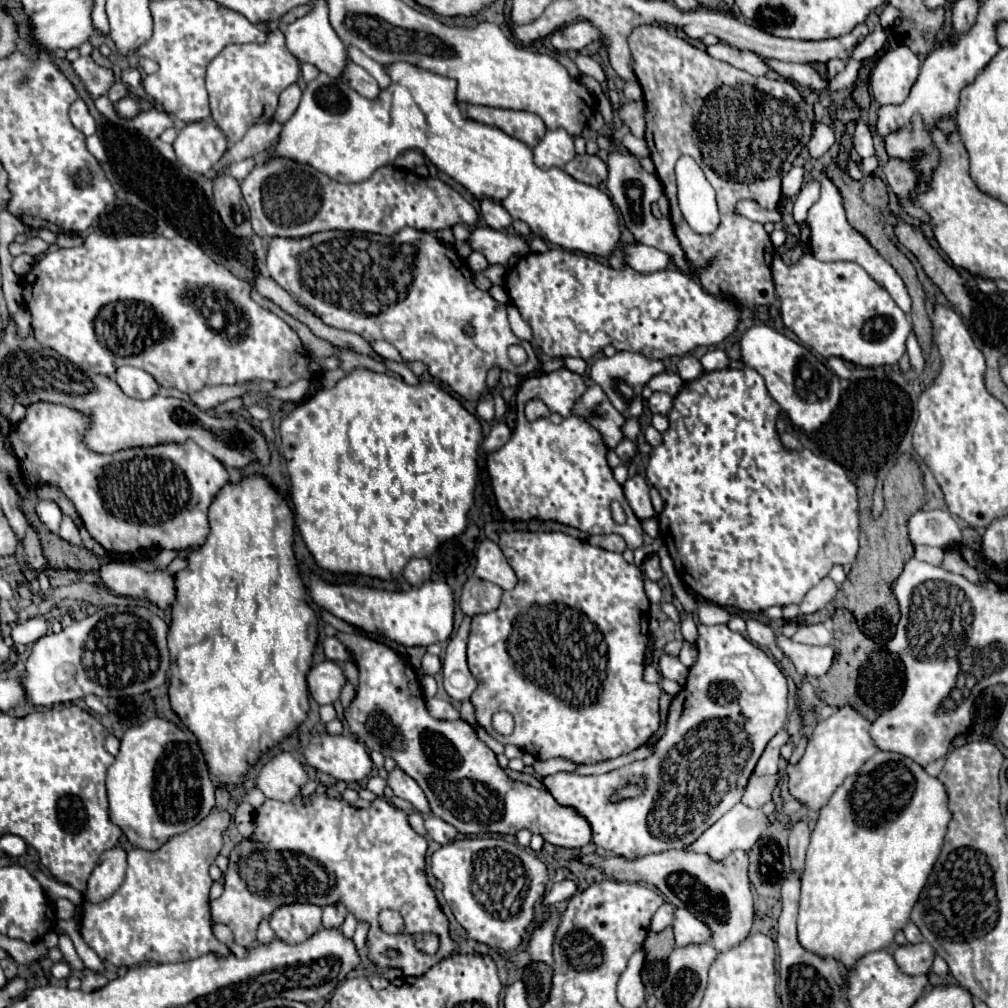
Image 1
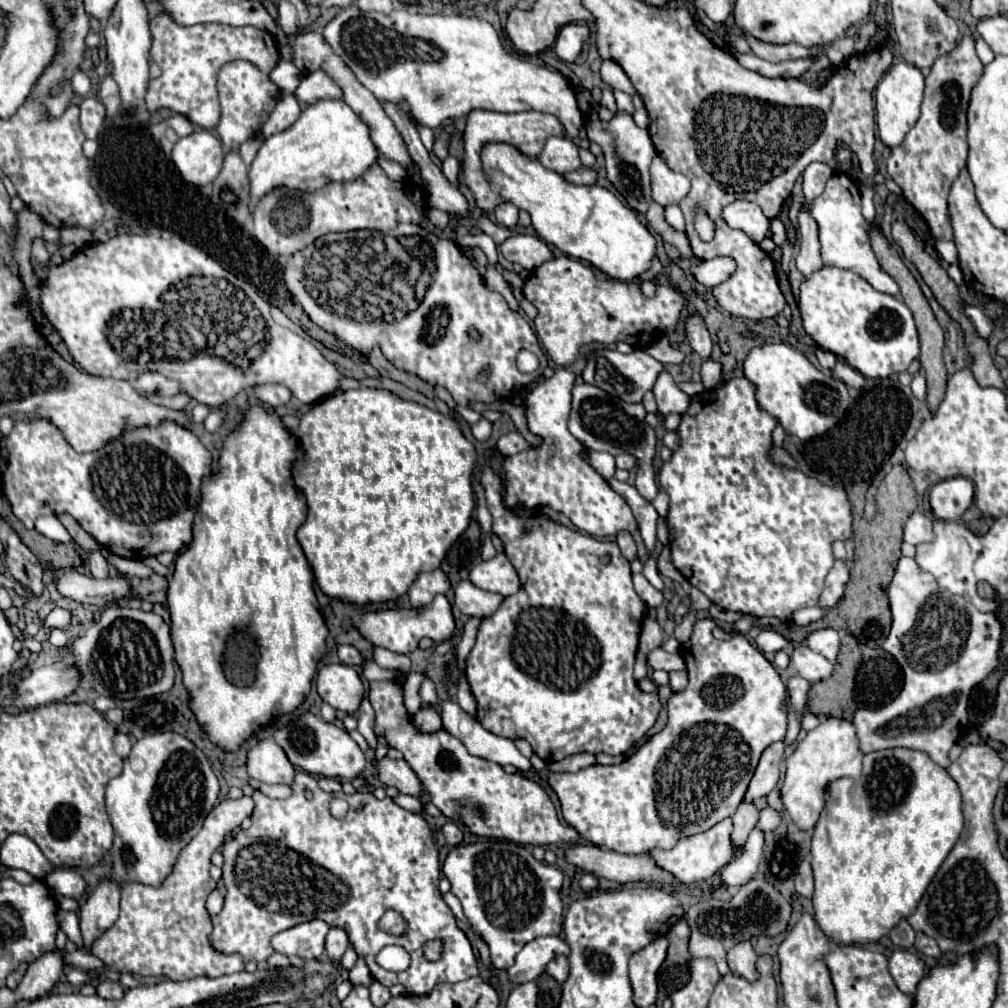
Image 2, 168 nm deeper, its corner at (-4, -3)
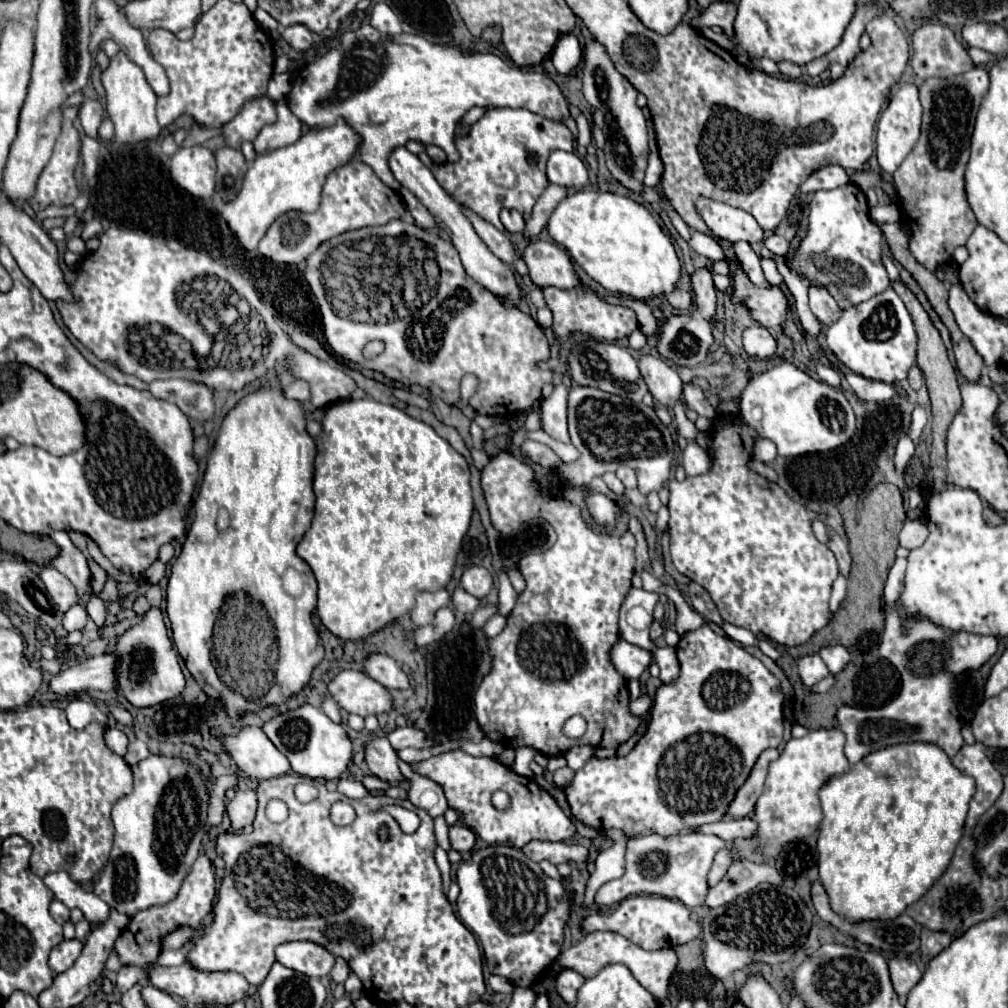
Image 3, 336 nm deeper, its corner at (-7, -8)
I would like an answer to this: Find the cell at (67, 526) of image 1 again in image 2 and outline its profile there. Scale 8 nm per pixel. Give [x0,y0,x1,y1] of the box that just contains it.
[88,551,108,579]

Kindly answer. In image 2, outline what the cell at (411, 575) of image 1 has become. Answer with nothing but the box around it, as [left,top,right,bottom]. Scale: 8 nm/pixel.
[408,569,450,607]

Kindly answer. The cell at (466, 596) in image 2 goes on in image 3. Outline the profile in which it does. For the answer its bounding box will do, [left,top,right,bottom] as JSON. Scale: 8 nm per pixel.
[451,588,481,616]

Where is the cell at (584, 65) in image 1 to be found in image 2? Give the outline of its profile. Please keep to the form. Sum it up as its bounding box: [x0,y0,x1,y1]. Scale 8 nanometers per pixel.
[600,61,644,109]

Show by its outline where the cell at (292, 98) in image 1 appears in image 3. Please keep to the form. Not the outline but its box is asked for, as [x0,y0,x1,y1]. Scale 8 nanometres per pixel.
[253,100,303,154]

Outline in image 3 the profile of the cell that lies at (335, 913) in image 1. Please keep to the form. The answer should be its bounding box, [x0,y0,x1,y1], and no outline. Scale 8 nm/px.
[331,956,349,984]

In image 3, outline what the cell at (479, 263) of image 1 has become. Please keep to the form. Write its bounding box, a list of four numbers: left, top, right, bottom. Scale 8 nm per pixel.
[389,146,521,306]

